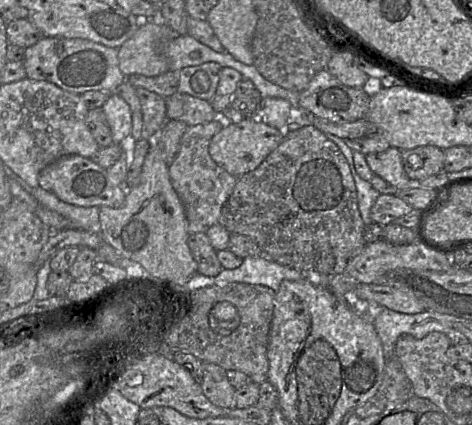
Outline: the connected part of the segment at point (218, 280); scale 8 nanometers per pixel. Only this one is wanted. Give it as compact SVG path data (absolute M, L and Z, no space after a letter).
M251 256L244 258L242 264L235 269L223 269L214 278L214 285L225 286L229 283L246 283L262 285L276 292L283 281L301 279L307 279L316 285L321 285L308 275L280 265L265 256Z

